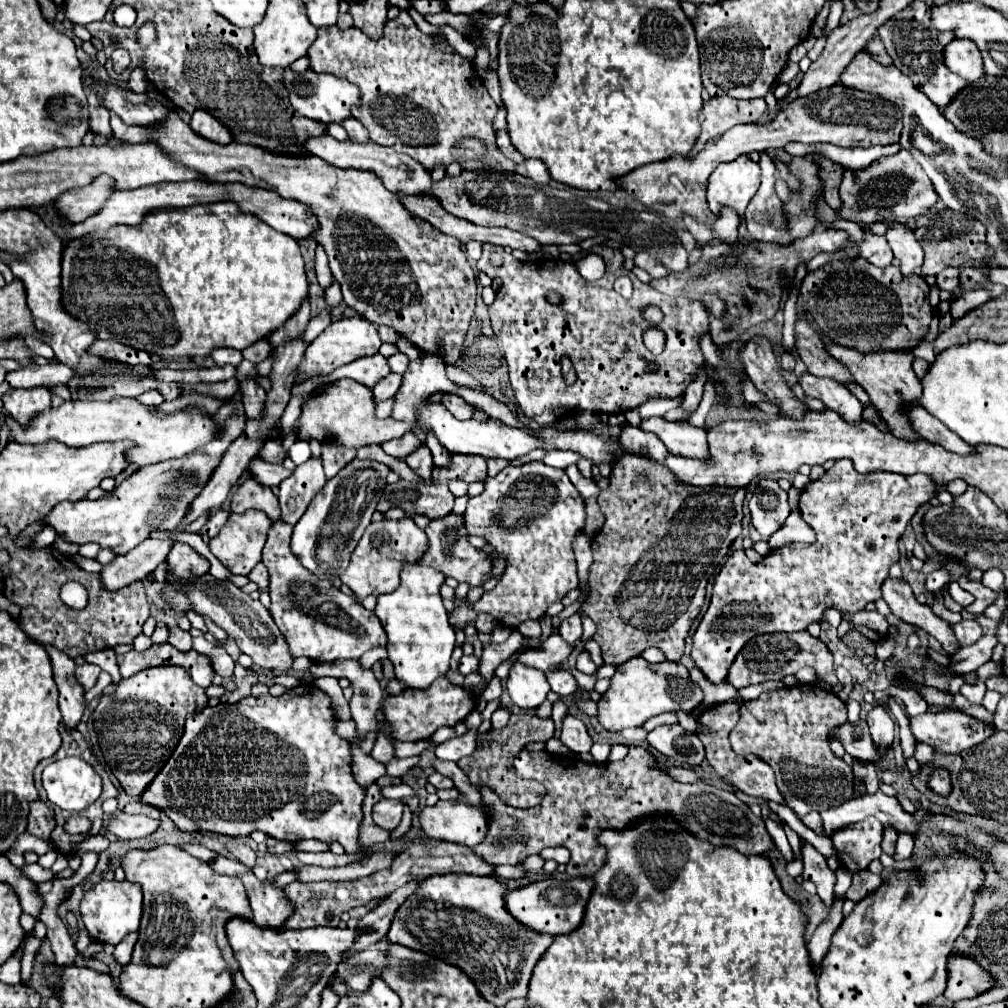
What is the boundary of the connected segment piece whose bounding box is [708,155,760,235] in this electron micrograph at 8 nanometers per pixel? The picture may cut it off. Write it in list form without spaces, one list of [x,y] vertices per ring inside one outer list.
[[[740,155],[734,161],[720,163],[708,179],[708,205],[714,213],[722,205],[738,211],[742,217],[740,235],[746,235],[744,209],[760,187],[760,167],[748,155]]]

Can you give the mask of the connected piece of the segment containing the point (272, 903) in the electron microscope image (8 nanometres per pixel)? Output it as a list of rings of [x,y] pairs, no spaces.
[[[256,879],[256,885],[244,885],[248,893],[248,901],[252,907],[252,921],[260,927],[282,927],[284,921],[292,915],[292,905],[286,901],[284,891],[270,885],[270,881]]]

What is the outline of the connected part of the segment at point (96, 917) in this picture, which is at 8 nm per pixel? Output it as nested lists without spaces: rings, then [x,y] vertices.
[[[100,881],[90,891],[84,893],[80,903],[80,915],[94,941],[104,941],[104,945],[118,945],[128,933],[138,931],[142,915],[142,889],[130,881]]]

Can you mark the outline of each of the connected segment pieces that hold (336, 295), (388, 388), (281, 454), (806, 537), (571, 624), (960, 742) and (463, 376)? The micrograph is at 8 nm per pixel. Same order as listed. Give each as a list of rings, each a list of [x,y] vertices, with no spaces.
[[[332,281],[330,287],[324,289],[324,299],[328,307],[338,307],[342,303],[342,293],[340,293],[340,285],[336,285],[336,281]]]
[[[390,373],[390,375],[384,377],[380,383],[376,383],[376,387],[372,389],[376,405],[380,405],[382,401],[394,397],[394,393],[396,393],[398,387],[400,387],[400,383],[402,383],[402,375],[396,375],[396,373]]]
[[[278,439],[278,441],[270,441],[270,443],[266,443],[264,449],[262,449],[262,455],[264,455],[268,461],[272,461],[272,463],[282,463],[284,457],[286,457],[286,451],[282,449],[280,439]]]
[[[792,511],[788,515],[784,525],[768,539],[768,545],[770,545],[770,549],[778,549],[778,547],[794,543],[794,541],[804,541],[804,543],[814,543],[816,541],[816,535],[814,535],[812,527],[804,523],[804,519],[800,517],[798,511]]]
[[[574,613],[572,617],[564,619],[560,623],[560,629],[558,629],[558,635],[568,641],[568,645],[576,645],[580,639],[582,639],[582,623],[580,623],[580,615]]]
[[[940,711],[910,717],[910,731],[918,743],[926,743],[940,753],[956,755],[988,739],[994,727],[964,713]]]
[[[446,365],[446,373],[448,373],[448,379],[450,379],[452,383],[456,383],[456,385],[464,385],[464,387],[470,387],[470,389],[474,389],[474,391],[484,391],[484,387],[478,383],[478,379],[472,377],[472,375],[470,375],[466,369],[462,369],[462,367]]]

